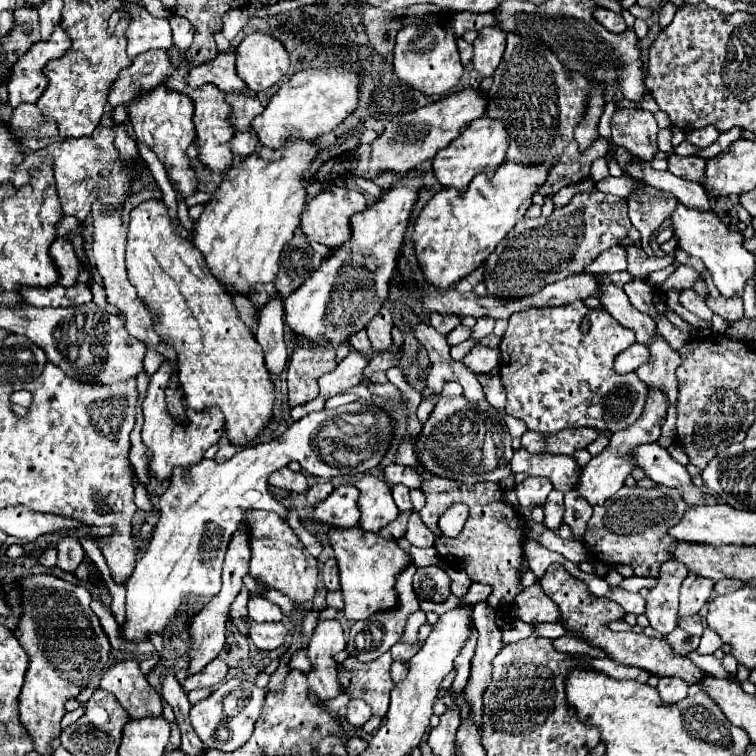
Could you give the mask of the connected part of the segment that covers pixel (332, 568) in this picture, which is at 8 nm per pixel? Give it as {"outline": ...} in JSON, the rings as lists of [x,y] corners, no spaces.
{"outline":[[[328,558],[328,560],[324,562],[322,580],[324,580],[326,590],[330,590],[330,592],[340,590],[340,578],[338,578],[338,568],[336,568],[336,560],[334,560],[334,558]]]}

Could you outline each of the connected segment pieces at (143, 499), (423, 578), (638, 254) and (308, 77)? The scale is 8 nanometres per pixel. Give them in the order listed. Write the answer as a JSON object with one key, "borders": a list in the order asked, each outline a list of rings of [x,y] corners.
{"borders":[[[[130,466],[130,470],[132,470],[132,474],[134,474],[134,490],[136,490],[136,506],[140,508],[140,510],[144,510],[144,512],[148,512],[148,514],[152,514],[154,512],[154,506],[152,506],[152,502],[150,502],[150,496],[148,496],[148,492],[146,492],[146,488],[138,482],[138,478],[136,478],[136,472],[134,472],[134,466]]],[[[440,566],[418,568],[414,574],[414,592],[420,600],[444,602],[450,596],[450,576]]],[[[628,246],[626,248],[628,252],[628,272],[634,274],[636,278],[648,278],[654,270],[660,270],[660,268],[666,268],[668,264],[674,262],[674,254],[666,254],[664,258],[658,258],[658,256],[648,256],[640,246]]],[[[330,66],[318,70],[300,70],[288,82],[284,82],[278,92],[270,98],[262,114],[252,122],[252,130],[258,136],[260,146],[282,148],[288,140],[316,140],[318,136],[334,130],[358,102],[360,74],[358,66]]]]}

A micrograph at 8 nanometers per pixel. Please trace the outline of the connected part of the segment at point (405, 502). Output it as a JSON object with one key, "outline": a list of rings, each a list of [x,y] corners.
{"outline":[[[396,484],[396,486],[392,488],[392,494],[394,494],[394,502],[396,502],[396,506],[400,508],[400,512],[404,512],[404,510],[412,510],[410,490],[404,488],[404,484]]]}

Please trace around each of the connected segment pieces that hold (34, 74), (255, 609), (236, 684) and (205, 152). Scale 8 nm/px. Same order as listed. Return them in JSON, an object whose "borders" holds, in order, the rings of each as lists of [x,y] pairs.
{"borders":[[[[56,26],[50,34],[50,40],[38,40],[38,44],[32,44],[30,50],[16,60],[8,80],[8,100],[12,108],[22,102],[34,104],[42,96],[48,82],[42,74],[42,68],[52,58],[62,56],[70,48],[70,44],[72,40],[66,30],[62,26]]],[[[250,598],[248,616],[256,622],[280,622],[282,620],[282,610],[280,610],[280,606],[272,604],[264,598]]],[[[230,678],[222,682],[208,698],[200,700],[190,708],[190,722],[198,738],[204,742],[206,748],[218,748],[224,752],[232,752],[240,748],[254,730],[254,722],[262,712],[262,704],[266,700],[266,690],[258,688],[256,684],[240,678]]],[[[182,60],[182,62],[174,68],[174,74],[164,80],[164,86],[166,86],[168,90],[178,90],[178,92],[190,96],[190,100],[194,102],[194,126],[196,126],[196,134],[198,134],[196,144],[200,146],[200,156],[198,156],[198,158],[200,158],[208,168],[212,168],[214,172],[222,172],[226,166],[230,166],[232,156],[234,156],[234,154],[230,152],[230,148],[226,146],[226,144],[230,142],[232,134],[234,134],[234,130],[230,128],[230,122],[228,122],[230,106],[226,104],[224,94],[222,94],[214,84],[202,84],[202,86],[192,88],[192,86],[188,84],[188,80],[186,80],[186,78],[188,78],[188,70],[190,70],[190,66],[186,64],[186,60]]]]}

